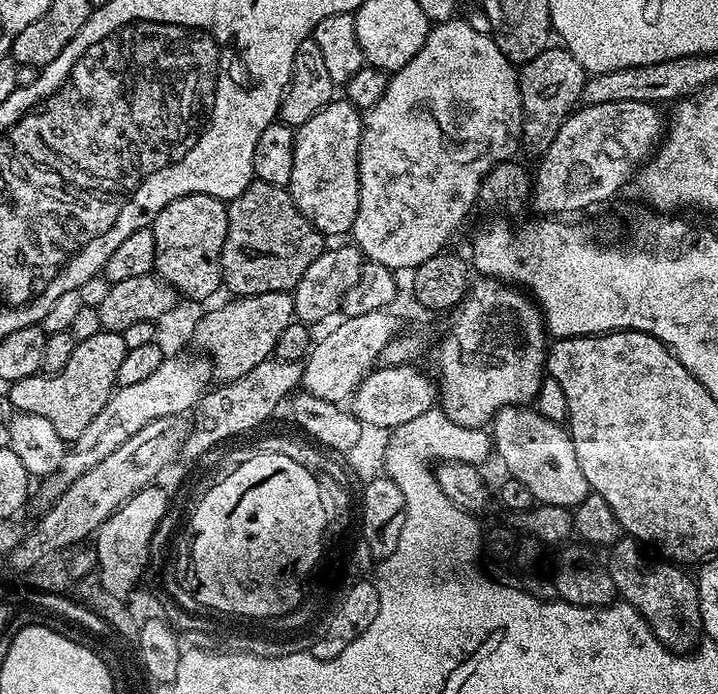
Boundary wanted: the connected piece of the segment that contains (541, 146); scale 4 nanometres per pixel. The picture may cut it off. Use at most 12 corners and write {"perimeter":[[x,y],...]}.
{"perimeter":[[567,48],[522,65],[522,148],[544,155],[581,103],[586,73]]}

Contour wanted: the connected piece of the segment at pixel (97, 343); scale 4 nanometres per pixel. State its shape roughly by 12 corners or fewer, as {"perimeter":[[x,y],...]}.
{"perimeter":[[101,330],[60,373],[11,381],[7,403],[77,440],[116,391],[128,350]]}

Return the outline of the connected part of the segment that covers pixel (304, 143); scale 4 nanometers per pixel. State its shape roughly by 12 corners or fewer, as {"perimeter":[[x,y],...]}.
{"perimeter":[[333,99],[294,135],[288,191],[325,237],[358,214],[361,109]]}

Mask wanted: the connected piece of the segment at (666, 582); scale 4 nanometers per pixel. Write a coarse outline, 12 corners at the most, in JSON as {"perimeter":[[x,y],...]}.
{"perimeter":[[611,545],[606,567],[662,646],[691,653],[702,636],[695,579]]}

